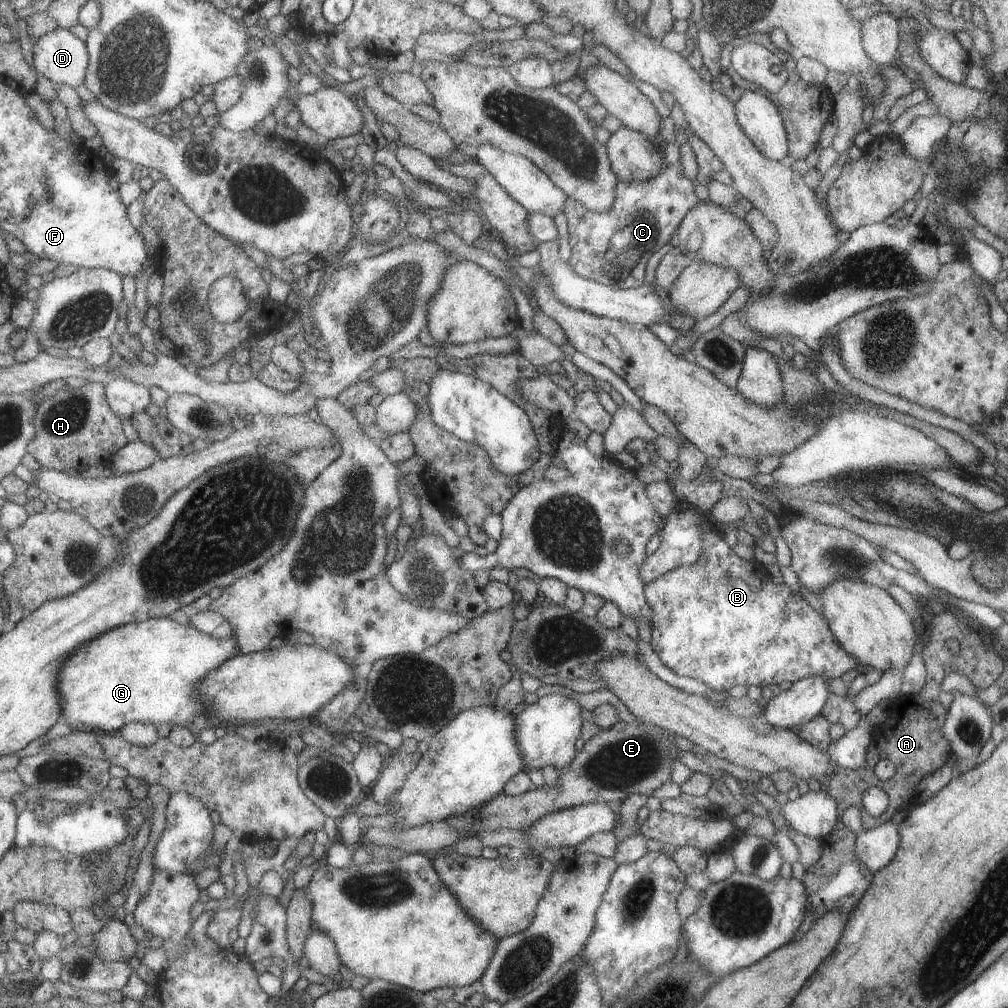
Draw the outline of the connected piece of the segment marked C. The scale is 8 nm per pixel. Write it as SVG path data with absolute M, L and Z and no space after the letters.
M680 162L673 165L665 165L658 173L657 176L654 176L652 179L648 181L617 181L615 187L615 196L613 199L613 204L611 208L608 208L605 212L598 213L593 211L588 211L583 208L582 204L579 204L576 200L573 200L571 197L565 201L564 209L562 210L567 225L568 232L568 243L570 244L570 257L568 258L567 264L575 271L575 274L578 274L580 277L589 279L590 281L614 288L614 289L634 289L643 285L643 278L645 278L645 265L647 264L647 260L649 260L649 256L653 254L653 252L659 250L661 246L667 243L670 236L673 234L673 231L678 227L678 224L681 222L681 219L685 216L685 213L688 210L691 210L694 206L697 206L699 200L693 194L693 185L695 185L683 178L681 174L681 166Z

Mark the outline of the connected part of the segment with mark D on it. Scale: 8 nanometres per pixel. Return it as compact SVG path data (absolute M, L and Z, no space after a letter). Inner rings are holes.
M57 28L33 43L33 66L53 85L85 85L90 65L86 41L69 29Z

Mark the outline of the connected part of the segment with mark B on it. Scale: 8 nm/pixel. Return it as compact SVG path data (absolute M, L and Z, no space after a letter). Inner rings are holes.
M715 527L702 534L702 551L699 558L690 565L681 565L674 568L655 580L644 584L644 595L647 604L650 606L652 612L652 620L649 622L650 627L650 641L648 642L657 654L659 660L673 671L677 676L687 677L699 681L701 684L709 687L712 691L718 693L727 693L729 688L739 684L747 688L751 684L763 687L767 684L779 684L783 680L795 682L805 677L818 676L823 679L837 678L845 671L851 668L858 668L856 660L835 640L831 634L830 628L826 620L821 617L808 603L802 598L793 596L790 589L785 585L777 585L774 583L766 571L766 567L751 561L744 561L737 556L732 548L728 547L722 539L722 534Z

